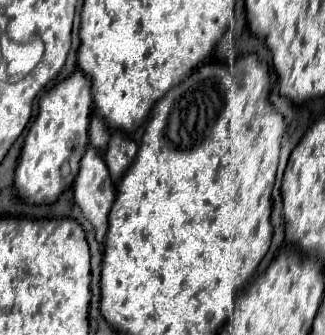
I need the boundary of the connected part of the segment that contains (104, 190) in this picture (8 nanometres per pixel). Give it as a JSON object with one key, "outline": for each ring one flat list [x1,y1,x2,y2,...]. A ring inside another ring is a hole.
{"outline":[[92,146,86,148,80,160,80,172,74,180,74,198,96,230,96,240,102,244,108,230,108,212,114,202,114,182,108,174,108,166,102,154,96,154]]}

